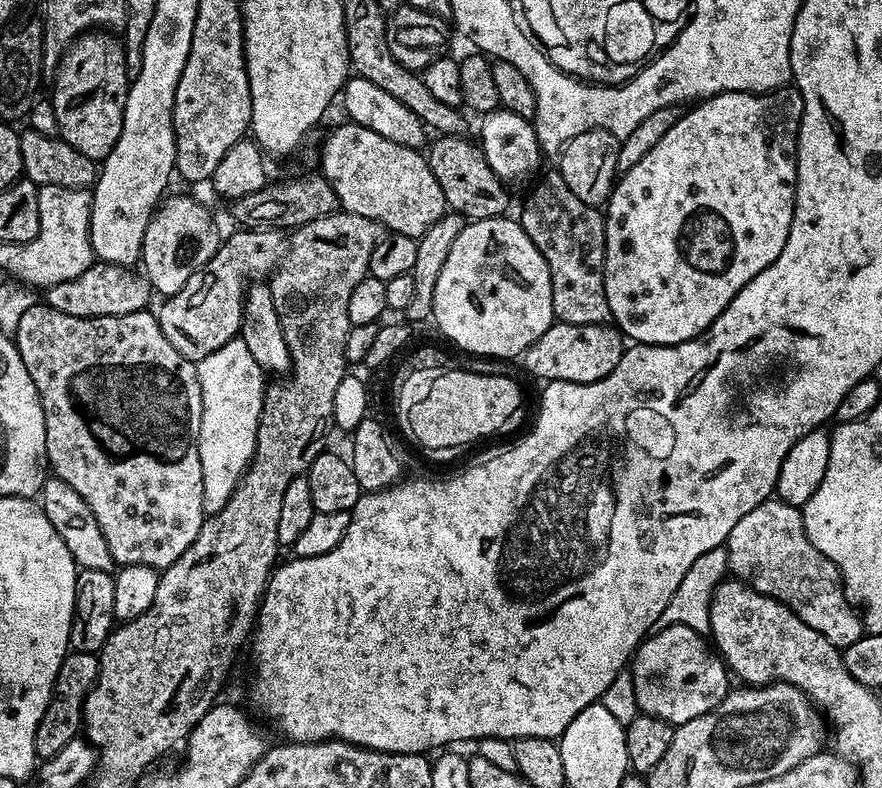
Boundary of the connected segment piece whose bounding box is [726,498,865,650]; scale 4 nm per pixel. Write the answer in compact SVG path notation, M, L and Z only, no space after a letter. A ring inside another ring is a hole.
M769 498L754 506L746 518L741 518L738 526L730 530L726 541L728 550L728 571L735 579L744 581L754 590L782 602L806 626L814 626L814 630L821 632L826 639L838 649L849 648L858 638L865 635L864 621L861 613L857 611L848 595L844 592L844 579L840 576L840 571L810 542L810 538L804 532L804 513L801 509L787 504L785 500L779 498Z

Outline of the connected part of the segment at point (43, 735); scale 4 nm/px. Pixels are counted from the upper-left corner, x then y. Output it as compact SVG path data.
M69 651L64 657L62 666L58 666L58 674L54 678L52 697L42 714L42 722L38 722L38 730L34 730L34 750L41 761L54 758L66 742L77 739L84 722L84 703L92 687L96 685L100 658L94 652Z

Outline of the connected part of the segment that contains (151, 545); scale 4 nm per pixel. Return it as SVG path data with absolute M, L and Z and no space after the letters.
M35 302L24 314L18 323L18 328L14 335L14 351L20 355L20 367L26 370L28 382L34 386L36 398L39 400L42 410L44 411L44 455L46 464L54 473L54 476L72 486L85 499L90 510L93 511L94 518L101 528L101 534L105 536L106 545L110 548L110 554L113 556L117 565L123 566L150 566L157 570L169 568L174 562L178 562L178 558L182 558L182 554L186 554L186 550L190 550L190 546L194 542L194 538L198 538L198 530L202 530L206 519L206 513L202 506L202 462L198 458L198 430L202 422L202 386L198 386L198 374L193 361L188 360L182 354L178 354L178 350L174 350L174 346L170 346L170 338L166 338L166 334L162 334L162 326L159 319L155 315L151 316L151 311L135 312L134 314L126 314L125 316L91 316L90 318L78 318L74 314L66 314L62 310L54 310L49 304L43 302Z

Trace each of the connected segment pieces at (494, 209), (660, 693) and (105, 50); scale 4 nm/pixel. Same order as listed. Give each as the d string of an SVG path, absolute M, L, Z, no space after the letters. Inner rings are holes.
M460 134L437 135L436 141L433 144L431 141L426 148L428 165L430 170L434 170L434 178L438 178L438 186L442 186L445 205L468 222L504 216L508 208L509 189L495 176L479 143L472 141L471 144L462 137Z
M668 624L653 631L637 648L636 655L630 661L630 671L640 712L667 720L673 726L690 722L690 718L698 718L698 714L706 714L718 706L730 690L730 672L724 661L713 651L709 641L688 624Z
M93 30L79 36L64 51L50 93L60 139L74 146L78 154L86 154L86 158L97 162L107 158L118 142L118 134L122 134L130 83L124 45L112 36L115 35L104 30Z

